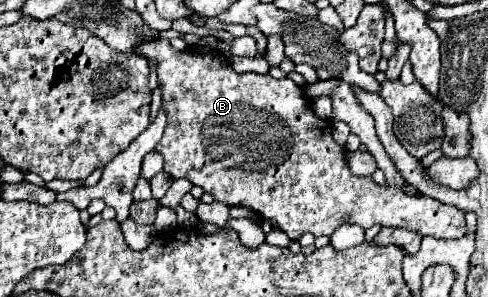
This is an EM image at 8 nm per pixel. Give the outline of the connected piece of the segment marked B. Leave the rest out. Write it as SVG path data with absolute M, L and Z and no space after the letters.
M140 38L134 44L134 52L148 58L148 60L156 60L156 74L158 74L158 84L162 90L162 108L166 112L166 130L164 136L160 140L160 144L156 144L154 150L158 150L164 156L164 172L170 178L188 178L194 186L200 186L204 192L212 194L214 200L230 204L230 206L246 206L252 208L254 212L258 212L260 216L264 216L266 220L276 220L280 230L284 230L288 234L288 238L296 240L300 238L304 232L310 232L314 236L330 236L338 226L342 224L358 224L364 230L368 230L374 224L380 226L394 226L394 228L416 228L416 232L420 232L422 236L432 236L432 238L462 238L466 234L466 222L464 222L464 212L446 204L440 204L434 198L428 196L408 196L404 194L400 188L394 186L378 186L370 176L354 176L348 168L346 162L346 148L336 144L332 138L332 130L330 130L330 122L324 118L318 118L310 106L310 102L306 100L306 96L302 94L302 88L296 86L292 80L282 78L282 80L274 80L270 74L256 74L256 72L246 72L240 74L236 72L228 58L214 50L200 50L200 48L186 48L186 50L176 50L170 46L168 40L164 38Z

